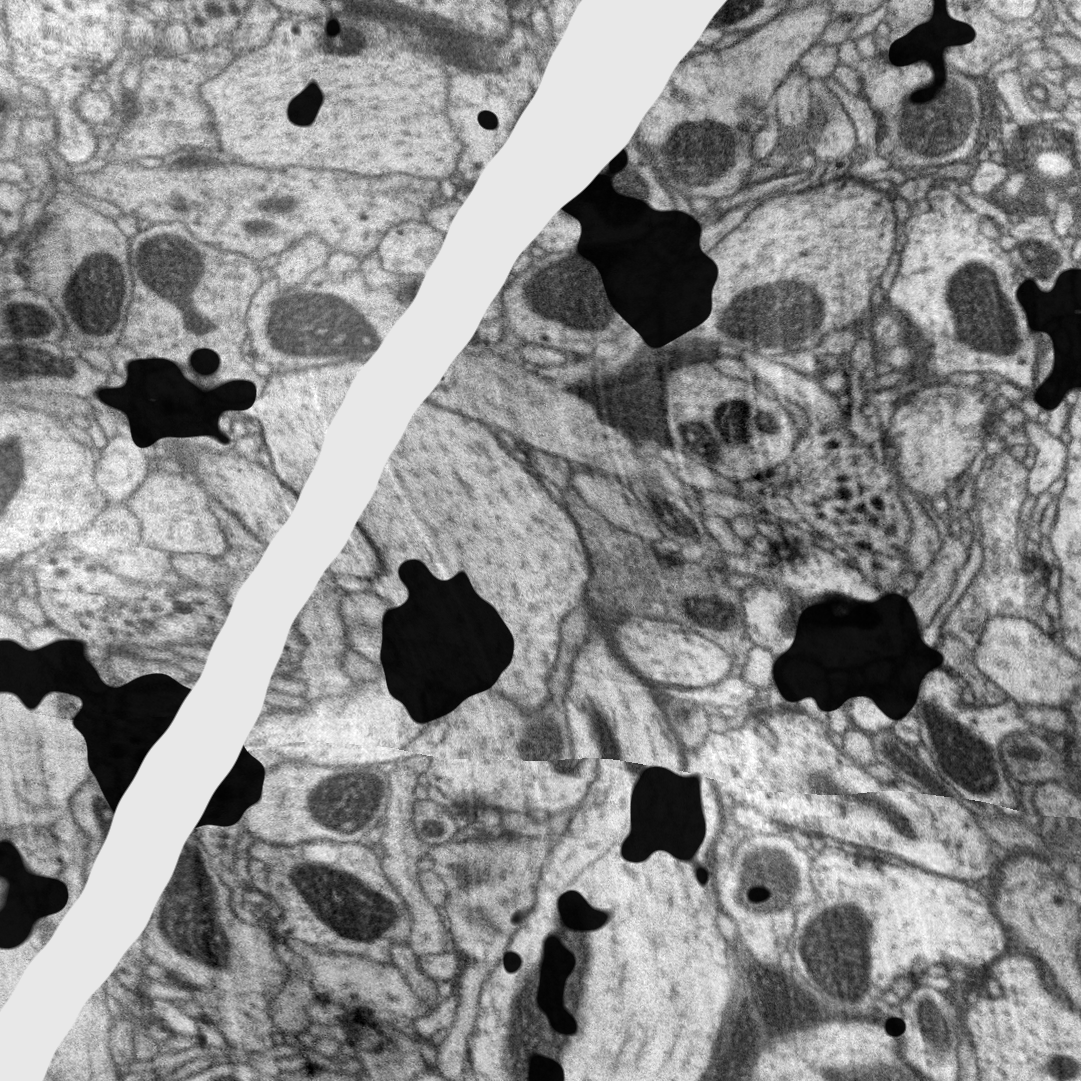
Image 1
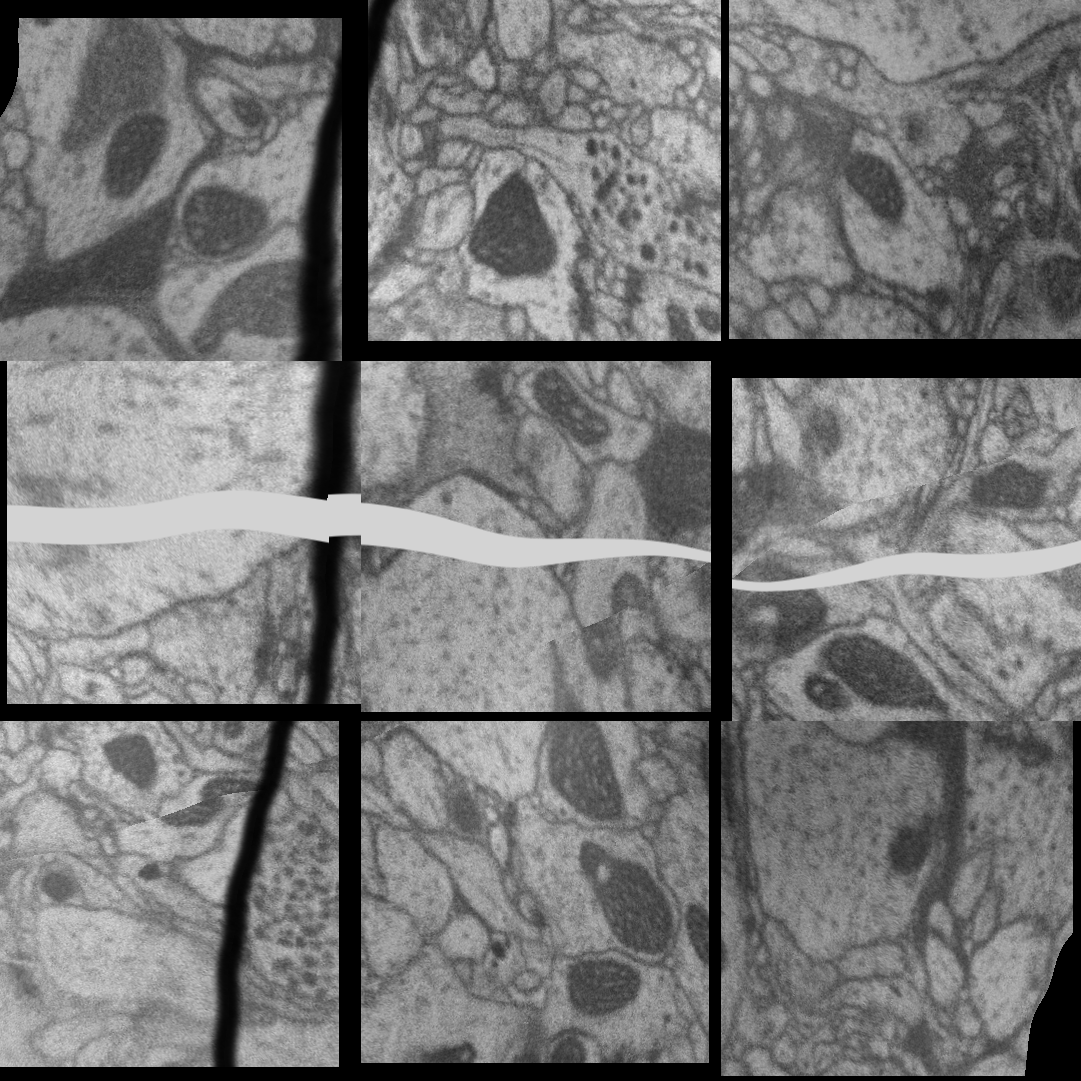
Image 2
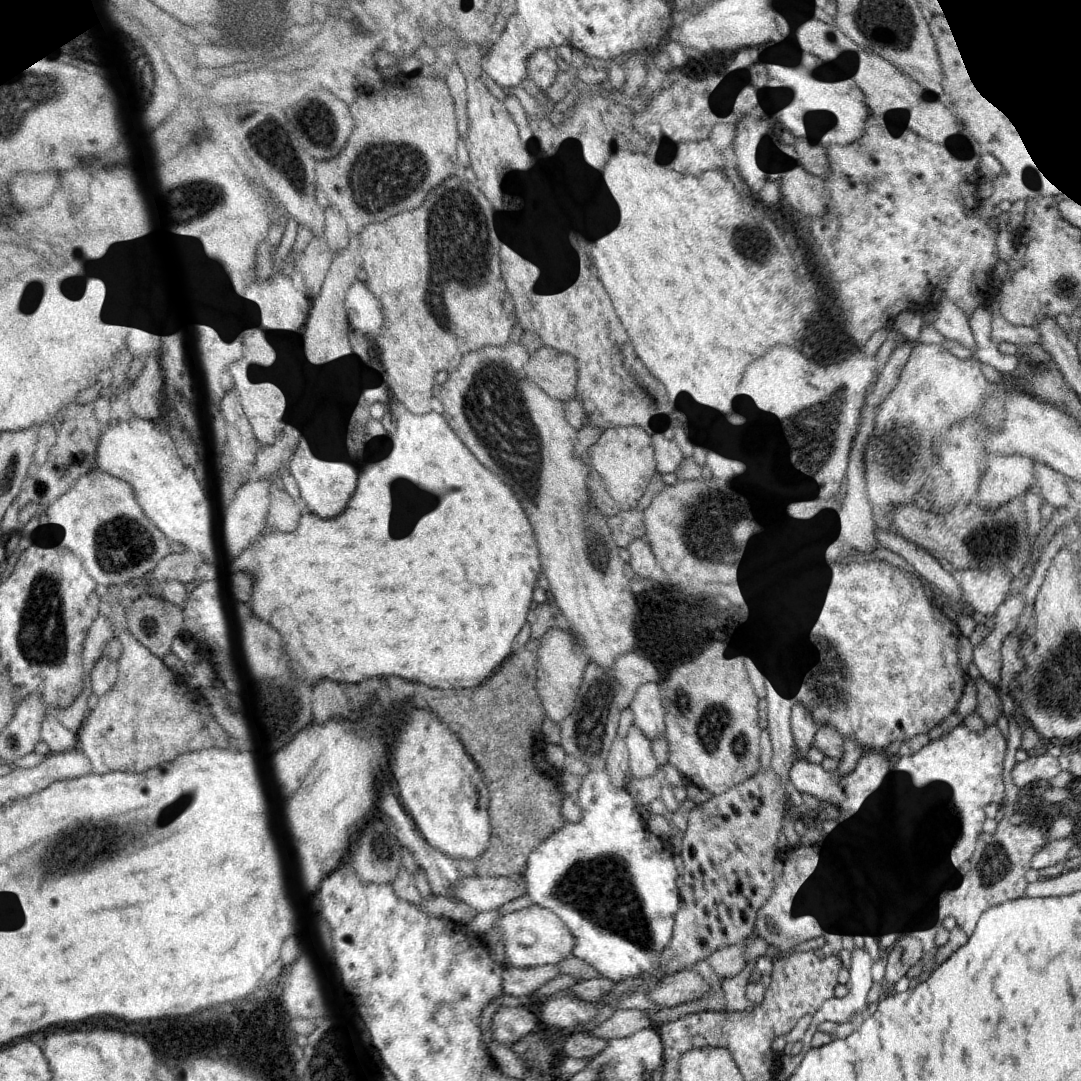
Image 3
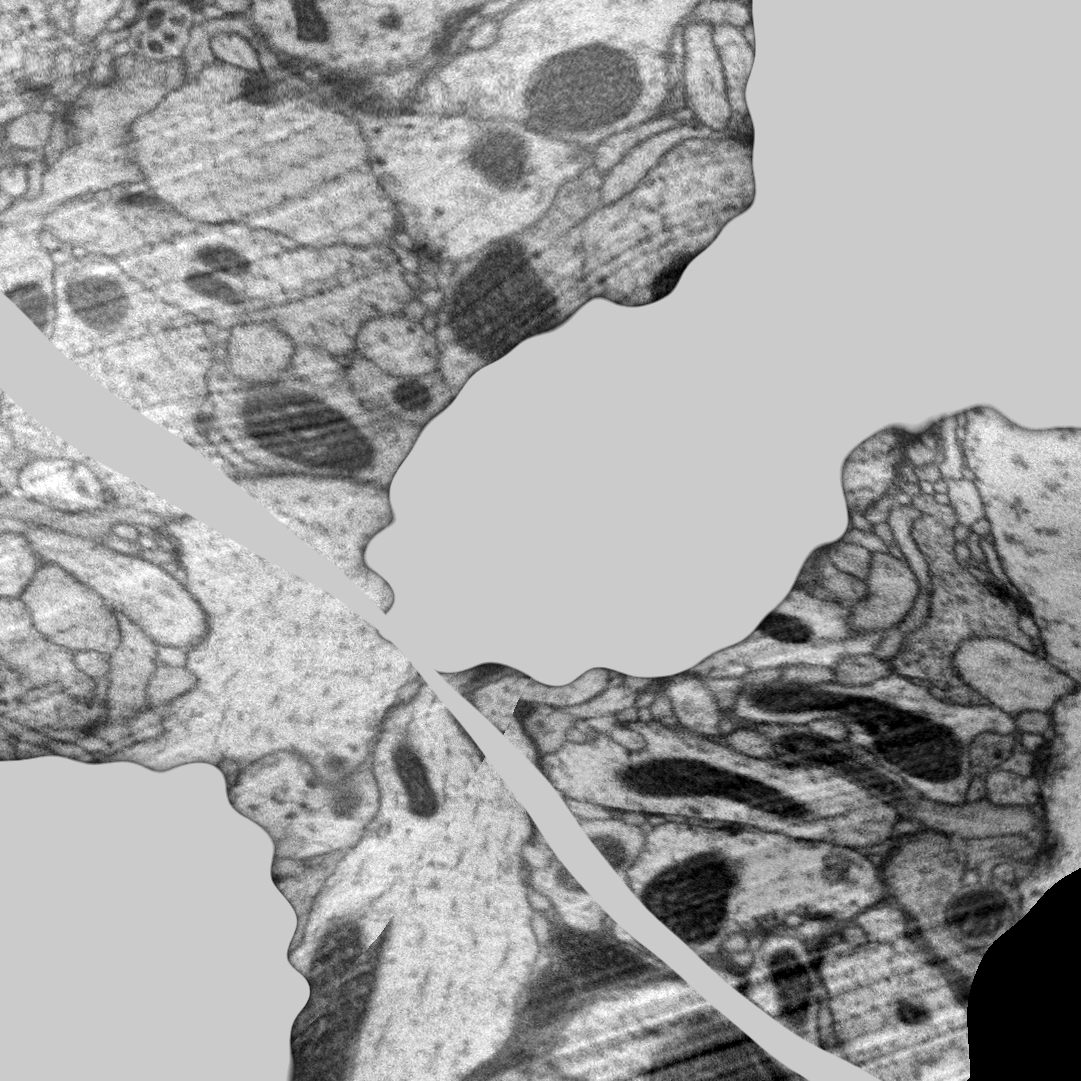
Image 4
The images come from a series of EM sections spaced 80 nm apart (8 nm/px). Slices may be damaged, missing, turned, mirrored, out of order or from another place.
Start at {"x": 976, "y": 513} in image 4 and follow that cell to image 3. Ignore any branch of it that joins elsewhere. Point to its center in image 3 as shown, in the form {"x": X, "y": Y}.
{"x": 860, "y": 976}

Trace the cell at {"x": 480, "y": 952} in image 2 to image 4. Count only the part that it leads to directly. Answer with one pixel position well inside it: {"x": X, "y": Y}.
{"x": 12, "y": 560}

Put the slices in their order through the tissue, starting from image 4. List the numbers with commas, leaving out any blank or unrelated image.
4, 1, 3, 2

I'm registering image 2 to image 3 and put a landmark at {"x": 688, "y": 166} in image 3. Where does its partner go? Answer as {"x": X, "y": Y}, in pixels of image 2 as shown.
{"x": 878, "y": 948}

